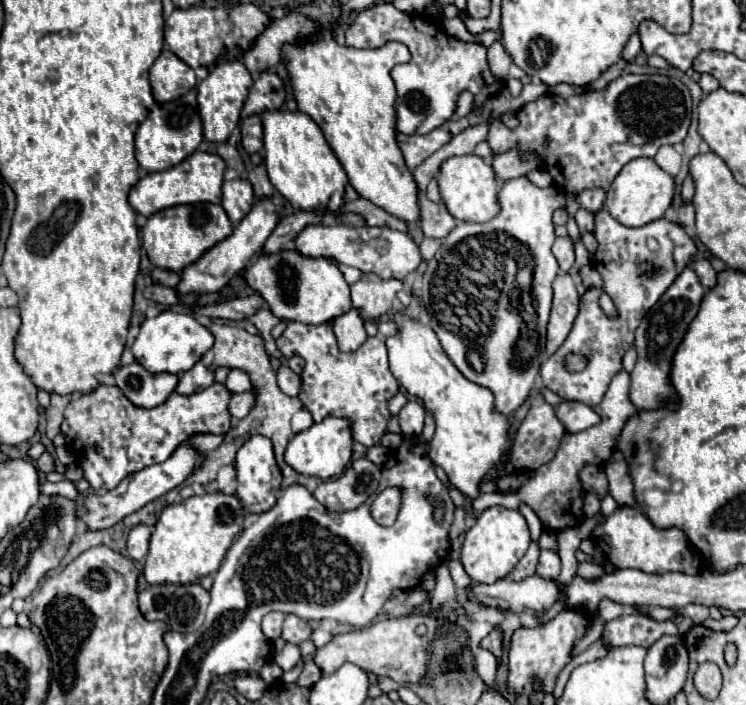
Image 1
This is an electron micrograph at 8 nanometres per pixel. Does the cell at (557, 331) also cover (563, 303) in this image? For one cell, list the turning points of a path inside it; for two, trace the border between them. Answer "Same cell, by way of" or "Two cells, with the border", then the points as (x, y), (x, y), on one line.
Same cell, by way of (555, 317)

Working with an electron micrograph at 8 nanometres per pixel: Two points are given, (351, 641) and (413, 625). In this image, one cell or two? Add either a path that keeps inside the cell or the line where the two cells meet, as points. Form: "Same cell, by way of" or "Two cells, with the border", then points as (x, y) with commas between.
Same cell, by way of (382, 636)

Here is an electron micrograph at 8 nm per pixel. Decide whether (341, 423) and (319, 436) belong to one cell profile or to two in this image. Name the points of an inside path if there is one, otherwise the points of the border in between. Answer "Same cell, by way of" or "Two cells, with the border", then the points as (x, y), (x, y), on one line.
Same cell, by way of (317, 435)

